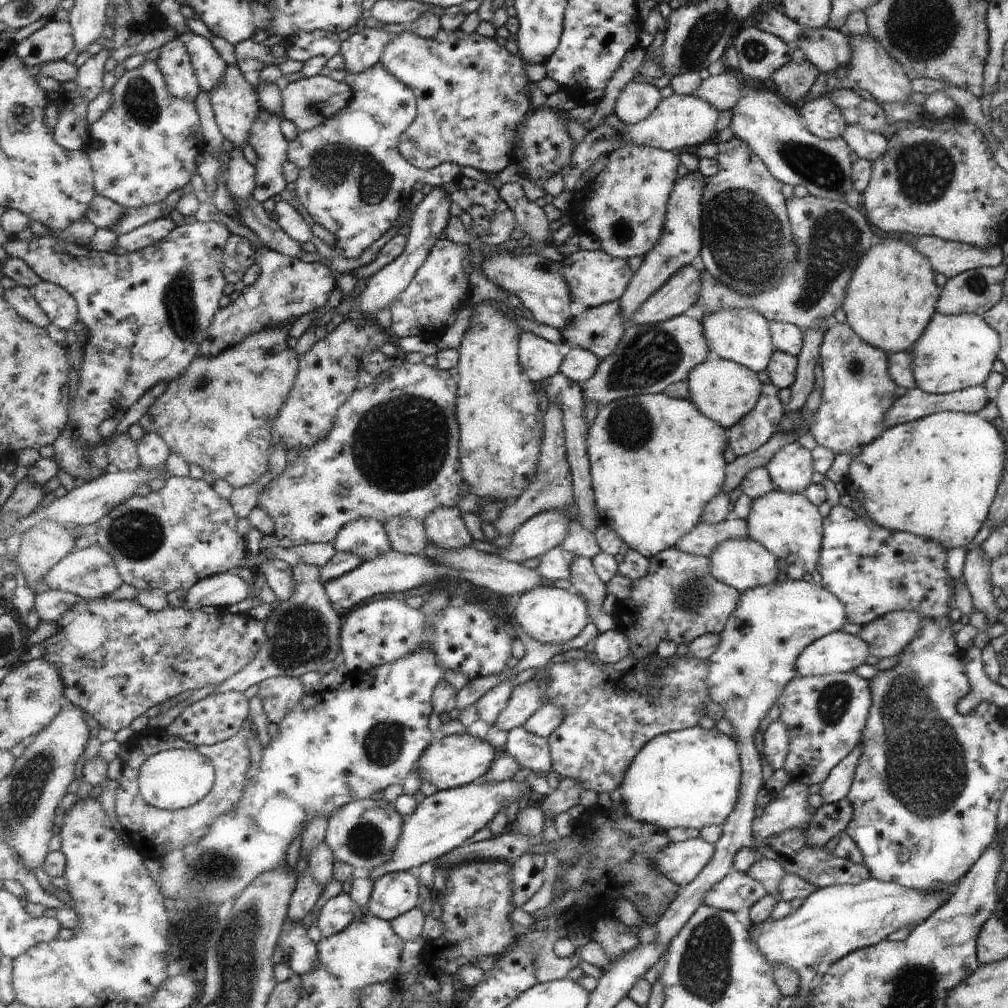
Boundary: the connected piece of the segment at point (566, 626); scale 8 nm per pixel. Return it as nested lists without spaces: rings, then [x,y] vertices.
[[[554,585],[533,588],[522,594],[515,607],[515,618],[531,638],[545,644],[567,644],[576,639],[591,621],[588,603],[580,595]]]

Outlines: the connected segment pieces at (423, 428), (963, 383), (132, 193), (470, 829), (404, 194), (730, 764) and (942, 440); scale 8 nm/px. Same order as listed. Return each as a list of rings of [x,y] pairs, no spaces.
[[[391,360],[384,365],[384,371],[380,377],[365,388],[353,392],[353,396],[347,400],[347,404],[341,406],[337,412],[336,423],[333,430],[325,440],[319,440],[313,448],[305,448],[298,451],[296,458],[287,463],[287,470],[277,478],[267,478],[260,484],[258,506],[272,518],[274,522],[273,542],[287,548],[298,547],[309,543],[329,543],[337,538],[337,532],[345,523],[357,518],[375,518],[379,522],[385,522],[395,516],[413,516],[419,522],[425,522],[425,518],[437,510],[439,506],[455,508],[465,491],[465,478],[461,466],[461,430],[460,421],[457,418],[458,379],[451,376],[448,371],[429,367],[424,363],[410,364],[406,361]]]
[[[935,312],[923,332],[909,344],[911,358],[909,370],[914,383],[921,392],[934,395],[951,394],[966,388],[983,385],[991,372],[991,364],[996,359],[999,348],[997,334],[985,324],[981,316],[961,313],[943,315]]]
[[[145,60],[139,67],[125,71],[112,89],[113,104],[101,120],[90,124],[90,143],[85,146],[95,172],[97,194],[114,200],[126,209],[143,208],[165,201],[176,190],[189,188],[191,178],[199,172],[197,166],[201,150],[195,144],[195,138],[181,130],[201,130],[201,120],[193,120],[199,118],[196,104],[181,100],[169,92],[157,60]]]
[[[477,780],[473,784],[444,791],[437,791],[425,797],[414,812],[404,821],[401,840],[389,860],[375,870],[369,870],[368,877],[377,882],[383,876],[394,872],[403,872],[411,868],[419,868],[425,862],[436,861],[456,848],[461,848],[479,830],[488,827],[496,819],[503,808],[509,808],[513,803],[531,795],[529,803],[537,802],[539,798],[531,792],[525,780],[508,780],[505,782],[485,782]]]
[[[381,66],[367,72],[347,72],[345,82],[354,90],[353,100],[343,110],[329,118],[323,126],[302,132],[297,140],[289,143],[288,160],[301,170],[294,192],[314,222],[321,224],[335,236],[337,252],[349,260],[358,259],[363,252],[395,228],[402,213],[408,210],[411,192],[417,182],[429,182],[432,187],[442,187],[461,176],[461,166],[452,162],[437,168],[423,170],[413,166],[400,151],[401,135],[417,118],[416,94]]]
[[[697,726],[661,734],[645,744],[629,766],[619,792],[621,804],[635,820],[657,825],[663,830],[671,830],[677,826],[701,830],[703,826],[723,826],[735,810],[742,778],[743,765],[735,742],[716,728],[703,729]]]
[[[955,411],[938,412],[913,422],[898,424],[881,432],[873,442],[866,444],[857,456],[851,458],[845,481],[855,492],[853,498],[863,506],[866,516],[873,520],[877,526],[891,532],[909,532],[909,534],[915,534],[915,536],[921,536],[921,538],[933,540],[935,544],[939,544],[943,548],[962,548],[971,542],[973,536],[981,528],[981,522],[986,519],[990,504],[993,502],[997,490],[997,484],[999,484],[1003,468],[1005,468],[1005,462],[1007,462],[1007,450],[1005,450],[1005,444],[1003,444],[1001,436],[999,436],[1000,433],[1002,431],[996,428],[992,422],[983,420],[975,413]]]

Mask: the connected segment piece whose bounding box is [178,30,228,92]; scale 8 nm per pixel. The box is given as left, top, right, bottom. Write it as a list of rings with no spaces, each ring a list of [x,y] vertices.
[[[191,30],[181,33],[178,37],[185,41],[185,46],[189,49],[201,88],[207,92],[215,90],[217,84],[225,78],[228,64],[213,48],[209,39],[197,35]]]

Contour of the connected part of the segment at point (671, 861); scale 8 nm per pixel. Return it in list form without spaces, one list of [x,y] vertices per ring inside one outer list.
[[[701,838],[673,842],[655,854],[657,868],[680,887],[692,883],[707,866],[715,847]]]

